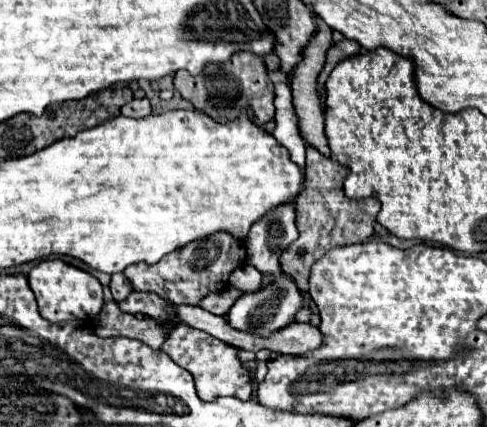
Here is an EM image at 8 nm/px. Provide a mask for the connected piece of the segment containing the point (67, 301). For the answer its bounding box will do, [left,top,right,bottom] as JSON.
[29,259,103,323]

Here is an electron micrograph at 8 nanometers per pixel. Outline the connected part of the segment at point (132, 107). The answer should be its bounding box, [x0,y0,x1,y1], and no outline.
[120,97,151,119]

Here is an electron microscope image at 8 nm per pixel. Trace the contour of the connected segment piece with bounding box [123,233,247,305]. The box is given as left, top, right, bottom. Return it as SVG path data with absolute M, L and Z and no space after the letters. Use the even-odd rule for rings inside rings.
M223 233L211 235L207 239L199 239L195 243L189 243L185 249L187 249L187 253L183 253L179 249L171 255L165 255L155 265L147 265L147 263L131 265L123 273L131 281L135 291L155 293L155 295L159 295L161 299L165 299L169 303L197 305L209 293L227 289L229 275L247 261L243 243L239 243L237 239L231 239L231 235L223 235Z

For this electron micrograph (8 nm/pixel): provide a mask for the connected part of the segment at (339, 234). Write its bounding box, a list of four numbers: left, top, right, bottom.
[283,149,381,293]

